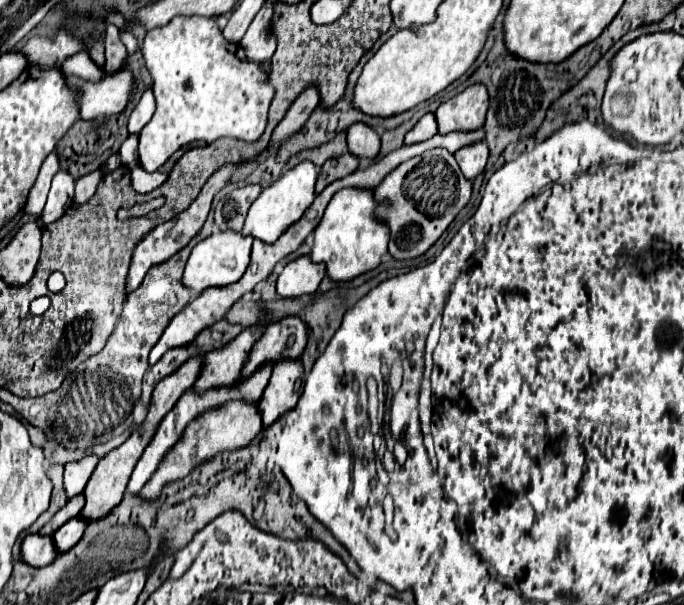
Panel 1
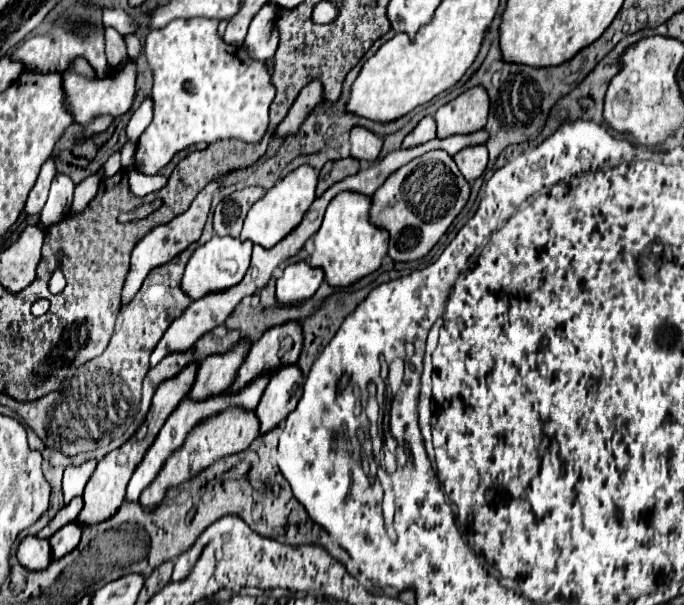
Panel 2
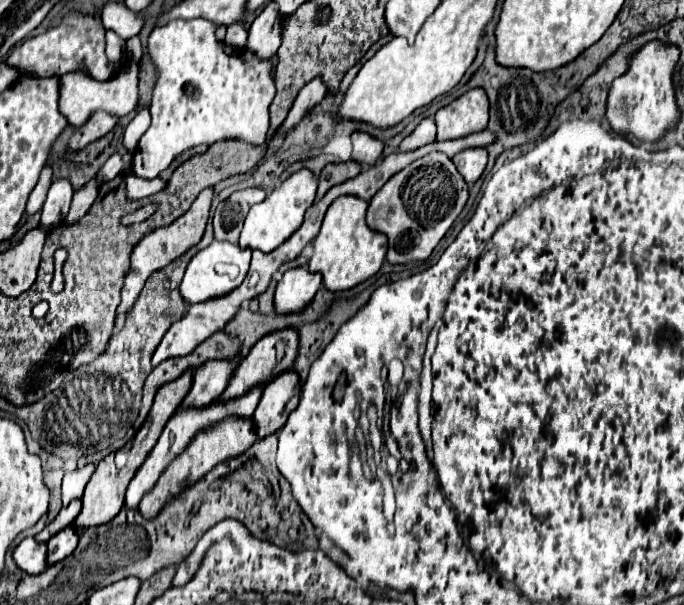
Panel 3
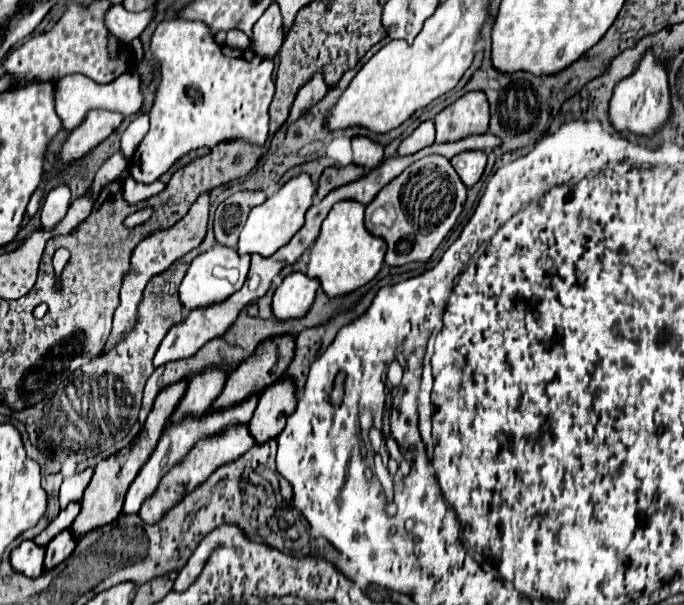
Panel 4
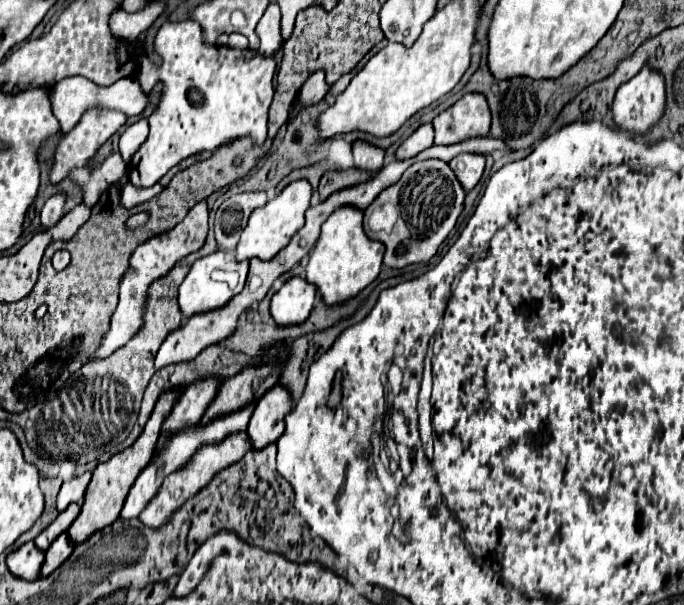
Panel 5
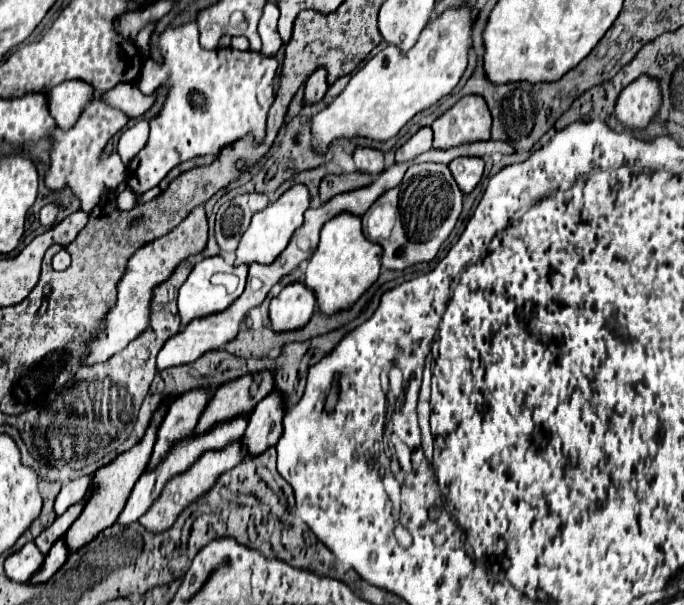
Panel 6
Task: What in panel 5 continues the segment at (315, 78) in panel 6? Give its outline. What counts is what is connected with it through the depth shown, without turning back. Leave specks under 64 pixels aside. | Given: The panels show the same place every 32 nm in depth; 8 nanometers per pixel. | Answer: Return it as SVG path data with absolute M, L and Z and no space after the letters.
M318 70L314 72L302 86L302 92L300 92L300 100L298 100L298 108L304 108L304 106L312 106L312 104L318 104L322 96L326 96L328 92L328 84L324 80L324 70Z

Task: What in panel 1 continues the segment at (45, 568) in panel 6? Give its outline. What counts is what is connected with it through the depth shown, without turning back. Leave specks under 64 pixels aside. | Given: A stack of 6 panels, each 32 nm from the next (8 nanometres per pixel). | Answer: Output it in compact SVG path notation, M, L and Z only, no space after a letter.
M76 516L70 522L66 522L62 528L58 528L52 536L52 540L56 540L56 550L60 554L64 554L64 552L68 552L68 548L74 548L78 544L82 532L86 530L86 526L88 526L88 522L82 520L80 516Z

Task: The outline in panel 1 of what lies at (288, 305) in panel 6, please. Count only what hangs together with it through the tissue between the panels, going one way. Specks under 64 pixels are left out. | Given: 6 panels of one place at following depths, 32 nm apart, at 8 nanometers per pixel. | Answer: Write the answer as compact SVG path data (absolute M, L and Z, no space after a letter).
M302 256L290 262L282 274L278 276L278 296L280 298L300 298L306 294L314 294L324 278L324 264L314 264L310 256Z

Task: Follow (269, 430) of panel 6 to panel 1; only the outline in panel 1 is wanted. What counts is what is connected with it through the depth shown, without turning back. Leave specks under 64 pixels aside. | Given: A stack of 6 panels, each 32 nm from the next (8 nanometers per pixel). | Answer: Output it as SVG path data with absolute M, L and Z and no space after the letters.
M282 360L274 366L272 378L258 404L262 428L268 428L296 406L298 398L302 396L304 380L306 378L300 360Z

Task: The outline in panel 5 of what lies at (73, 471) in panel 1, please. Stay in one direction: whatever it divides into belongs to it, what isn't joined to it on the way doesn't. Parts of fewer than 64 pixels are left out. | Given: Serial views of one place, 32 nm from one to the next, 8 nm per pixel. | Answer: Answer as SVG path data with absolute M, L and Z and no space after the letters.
M86 472L82 476L72 478L72 480L66 480L62 484L60 494L58 494L58 500L56 500L58 512L64 512L68 508L68 504L72 504L72 502L82 502L84 492L86 492L88 482L90 482L90 476L92 476L92 472Z

